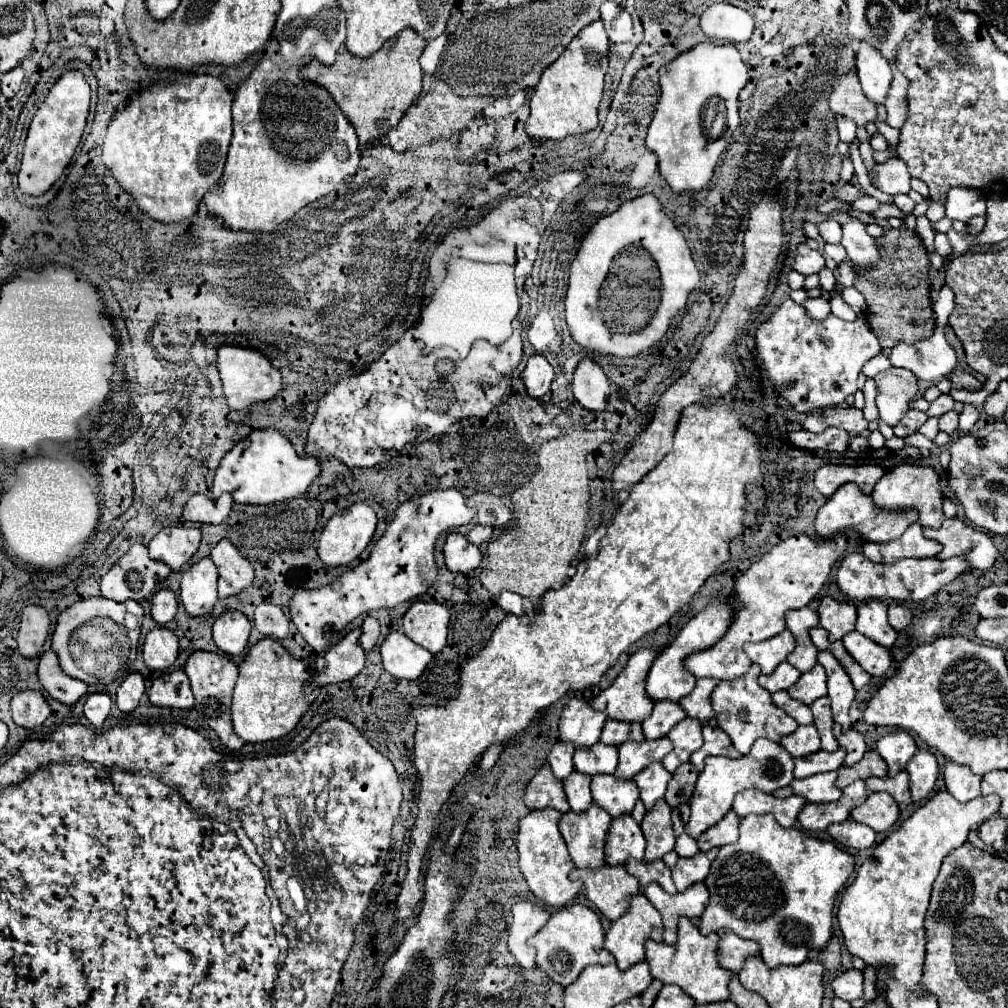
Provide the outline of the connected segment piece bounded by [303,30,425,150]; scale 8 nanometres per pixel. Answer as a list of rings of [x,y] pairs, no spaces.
[[[403,30],[399,38],[389,40],[377,54],[371,58],[355,58],[347,50],[339,50],[337,60],[331,66],[323,66],[321,62],[311,62],[303,70],[303,78],[323,86],[331,98],[337,102],[345,118],[349,118],[351,126],[357,132],[361,142],[361,150],[367,144],[373,144],[383,138],[387,128],[399,124],[405,110],[411,102],[421,94],[423,72],[419,66],[419,56],[423,54],[425,40],[417,36],[413,30]]]

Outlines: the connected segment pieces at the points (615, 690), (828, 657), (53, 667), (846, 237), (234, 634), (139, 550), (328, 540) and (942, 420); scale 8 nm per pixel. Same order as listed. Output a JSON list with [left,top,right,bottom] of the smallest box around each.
[[591,648,657,724],[819,652,855,730],[39,650,87,704],[841,216,881,268],[213,610,251,656],[101,544,171,602],[317,502,377,566],[939,410,959,434]]

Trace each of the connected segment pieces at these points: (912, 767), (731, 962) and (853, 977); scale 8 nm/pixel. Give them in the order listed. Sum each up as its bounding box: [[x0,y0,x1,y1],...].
[[907,750,939,802],[719,930,759,972],[833,968,863,1002]]

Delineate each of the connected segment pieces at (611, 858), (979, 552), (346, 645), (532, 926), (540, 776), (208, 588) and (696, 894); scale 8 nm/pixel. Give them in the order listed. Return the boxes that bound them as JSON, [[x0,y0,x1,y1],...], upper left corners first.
[[605,816,645,866],[923,518,997,570],[303,628,365,694],[509,902,549,968],[525,764,569,812],[179,558,217,616],[647,882,709,944]]

